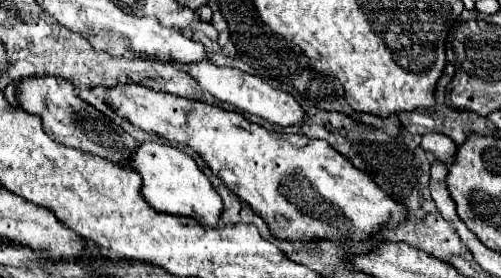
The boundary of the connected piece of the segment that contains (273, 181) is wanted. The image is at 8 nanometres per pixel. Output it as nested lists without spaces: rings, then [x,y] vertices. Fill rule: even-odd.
[[[116,85],[108,91],[108,105],[132,125],[146,133],[156,133],[168,141],[192,147],[240,199],[244,199],[270,227],[278,239],[306,241],[306,239],[332,239],[332,241],[358,241],[370,237],[380,227],[396,227],[404,221],[404,207],[394,203],[376,183],[358,171],[344,155],[332,149],[322,139],[308,139],[304,135],[284,135],[268,131],[258,123],[250,123],[236,111],[226,111],[216,105],[176,97],[170,93],[156,93],[142,85]]]

